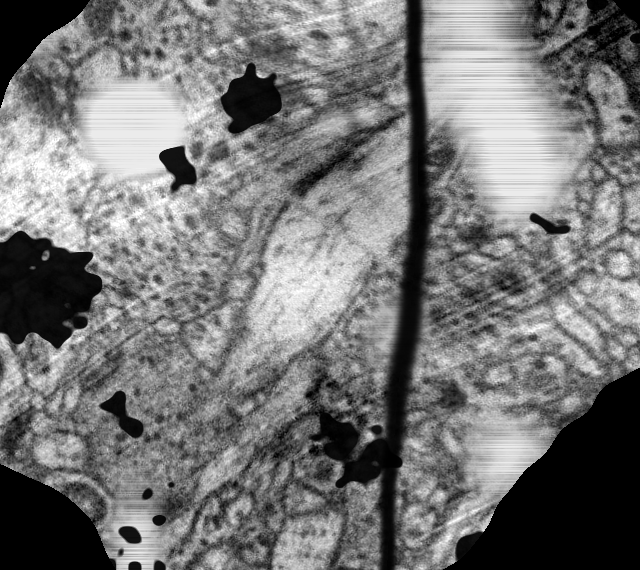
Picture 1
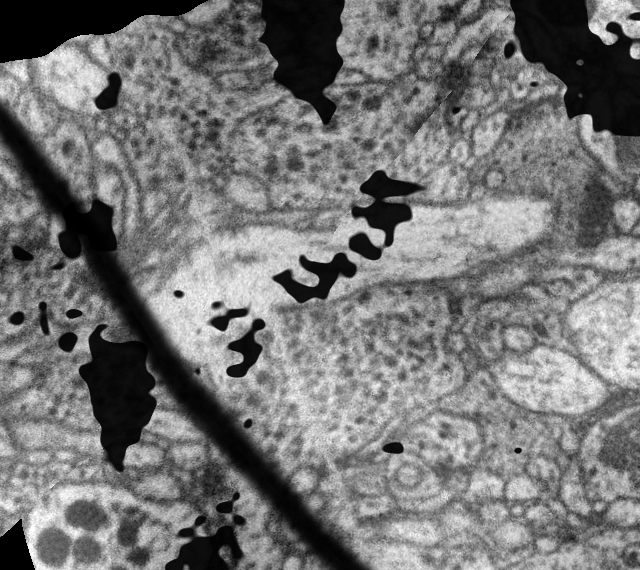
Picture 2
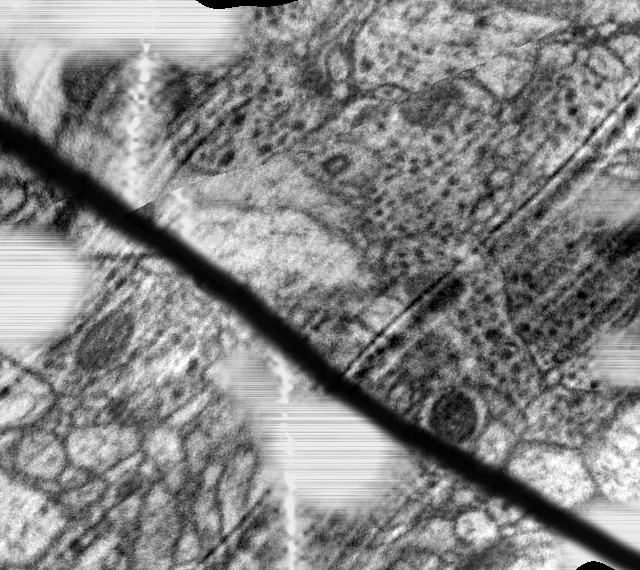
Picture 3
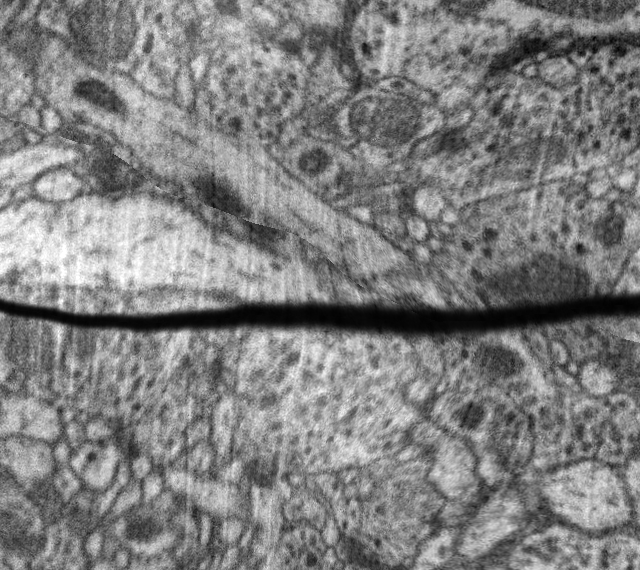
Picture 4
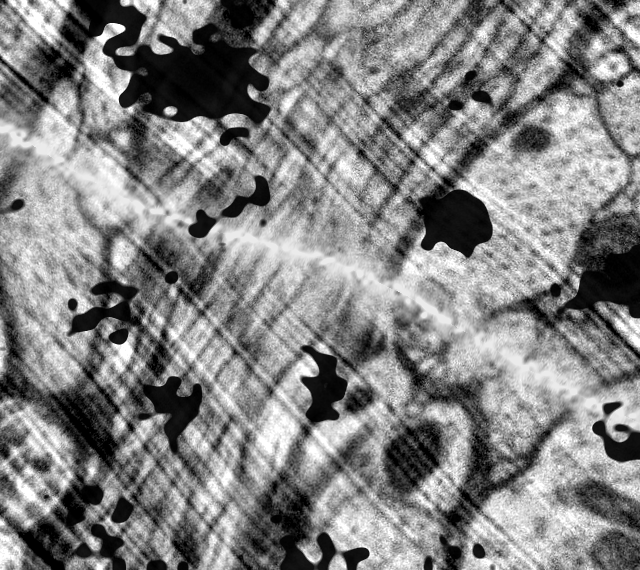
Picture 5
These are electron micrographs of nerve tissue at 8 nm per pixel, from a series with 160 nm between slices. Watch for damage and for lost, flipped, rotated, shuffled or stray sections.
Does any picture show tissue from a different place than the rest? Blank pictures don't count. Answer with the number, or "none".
5

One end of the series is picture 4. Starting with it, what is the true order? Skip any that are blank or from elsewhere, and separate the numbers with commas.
4, 3, 1, 2

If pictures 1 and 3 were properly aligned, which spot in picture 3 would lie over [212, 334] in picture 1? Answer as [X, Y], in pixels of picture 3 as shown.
[465, 241]

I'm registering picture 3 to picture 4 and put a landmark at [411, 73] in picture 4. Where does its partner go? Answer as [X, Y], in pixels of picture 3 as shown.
[402, 76]

